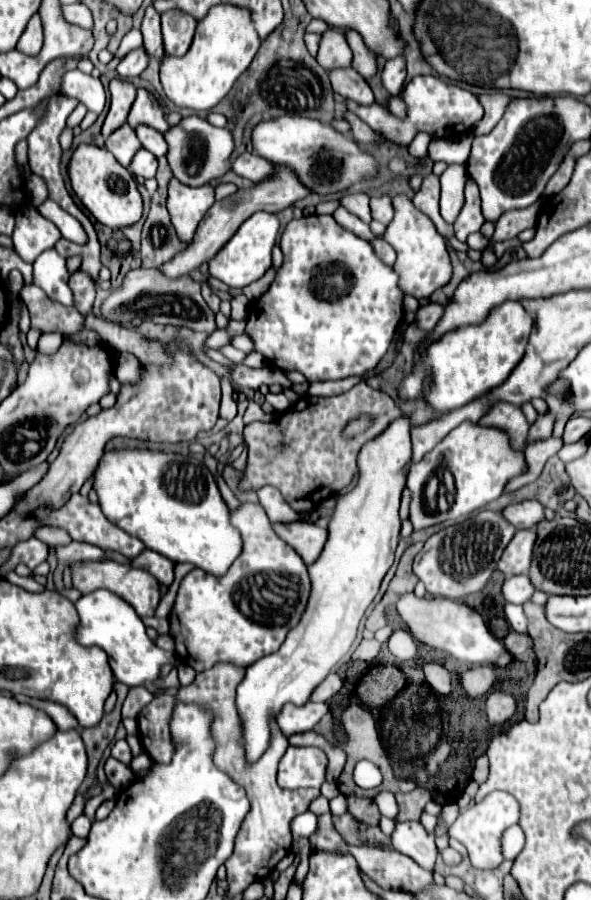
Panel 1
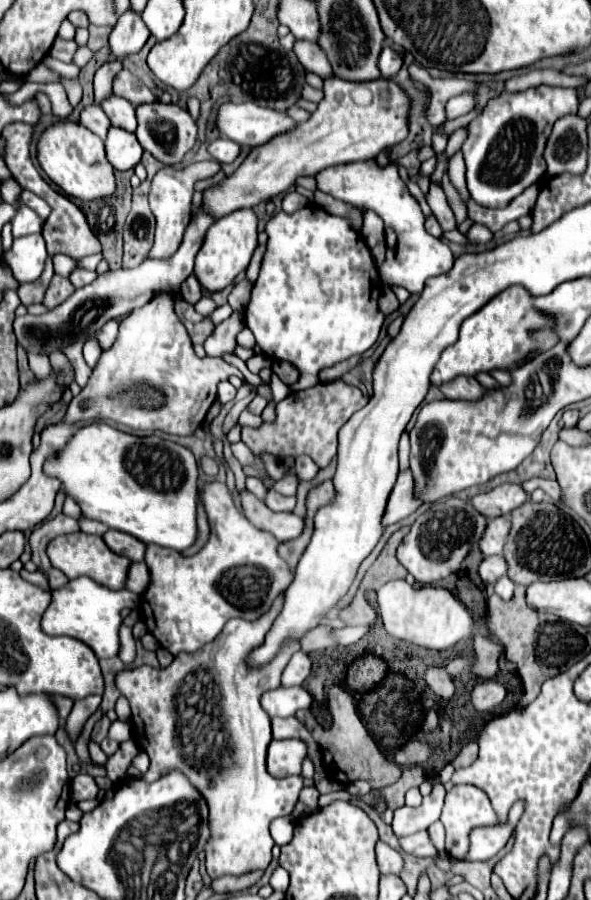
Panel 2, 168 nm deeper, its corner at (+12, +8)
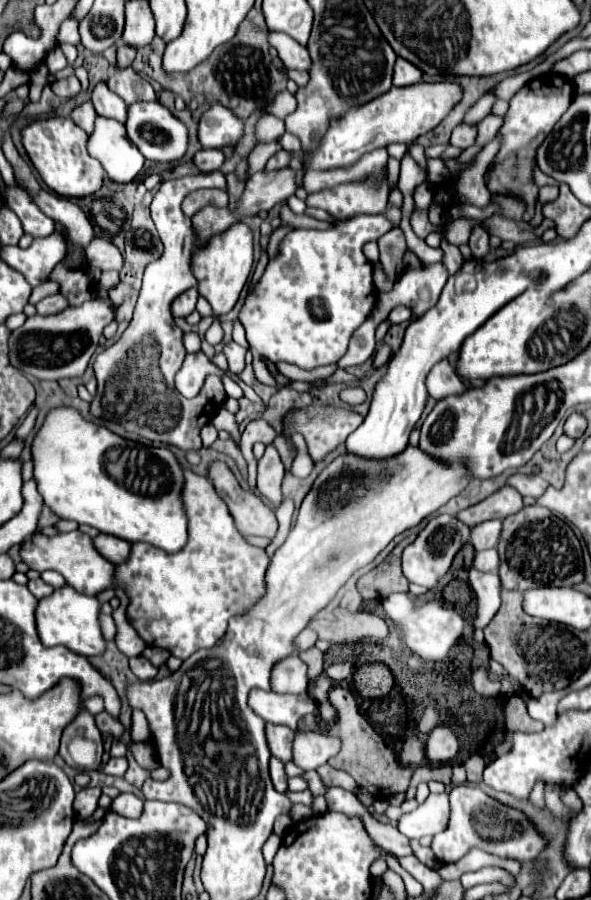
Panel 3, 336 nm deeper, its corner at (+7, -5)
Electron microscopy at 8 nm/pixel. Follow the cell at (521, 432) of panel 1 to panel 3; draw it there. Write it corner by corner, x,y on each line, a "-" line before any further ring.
439,362
439,366
435,366
435,370
431,370
431,374
427,376
427,390
435,400
443,400
447,396
465,394
467,386
459,382
455,374
451,374
449,362

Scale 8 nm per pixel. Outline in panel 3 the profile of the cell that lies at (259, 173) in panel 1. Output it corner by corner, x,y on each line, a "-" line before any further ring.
201,150
195,154
193,162
203,172
215,172
225,164
225,152
223,150

